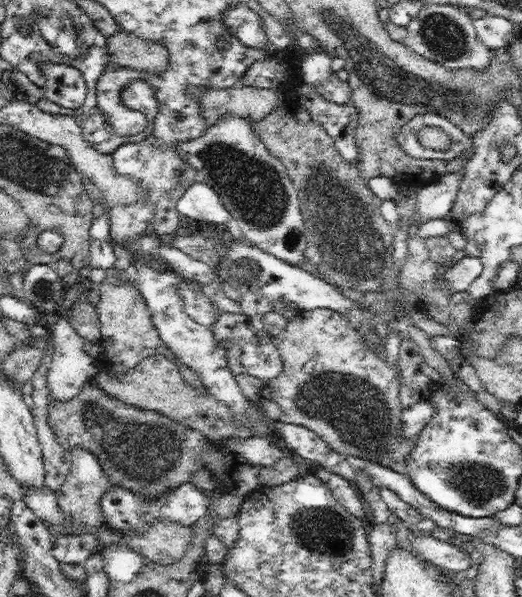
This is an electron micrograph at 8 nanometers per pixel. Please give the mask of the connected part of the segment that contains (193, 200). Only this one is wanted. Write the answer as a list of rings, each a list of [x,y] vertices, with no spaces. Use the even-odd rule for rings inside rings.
[[[194,182],[177,201],[179,213],[185,220],[195,220],[205,226],[210,223],[231,224],[229,211],[224,207],[220,194],[207,183]]]

